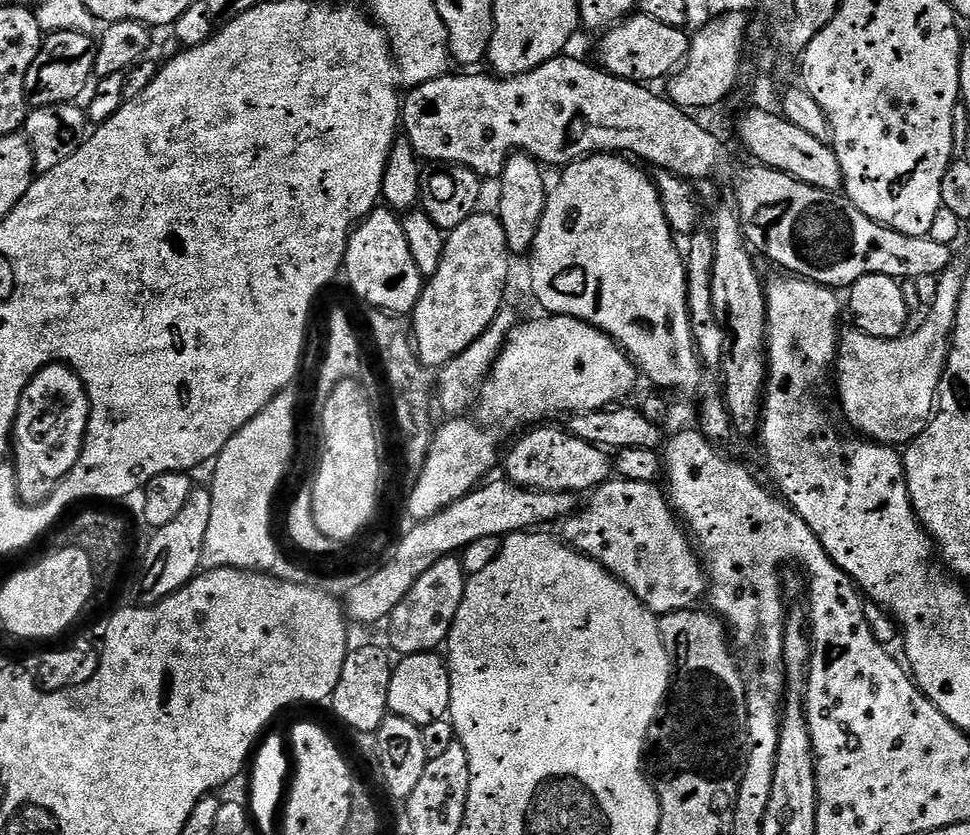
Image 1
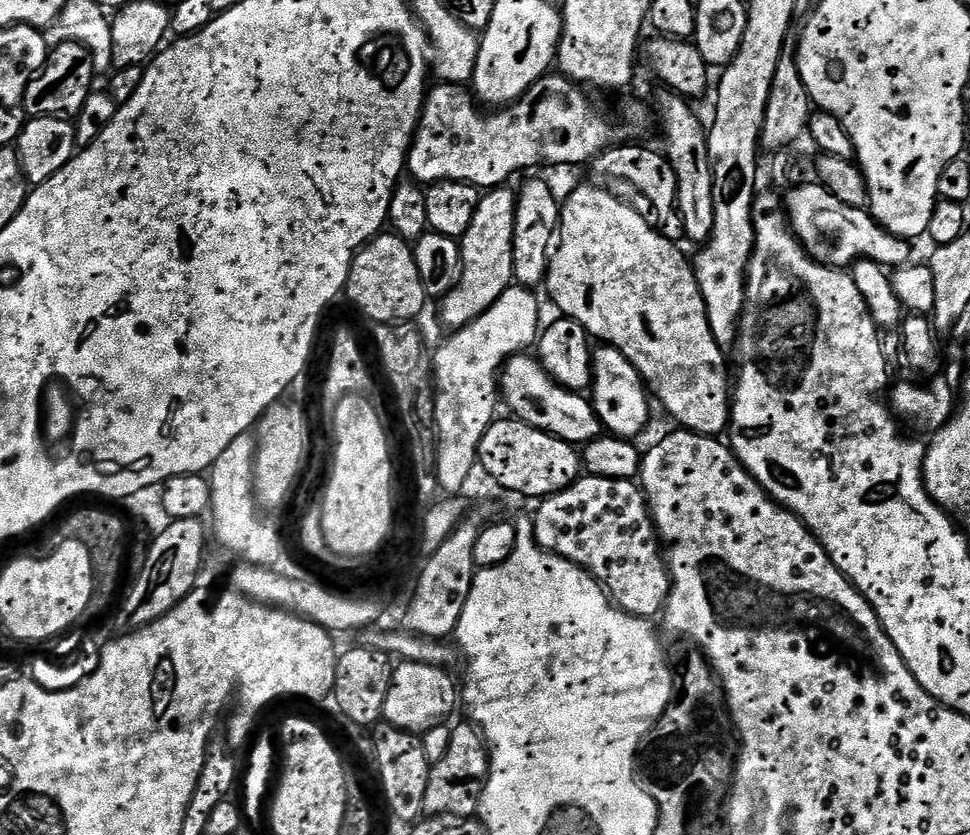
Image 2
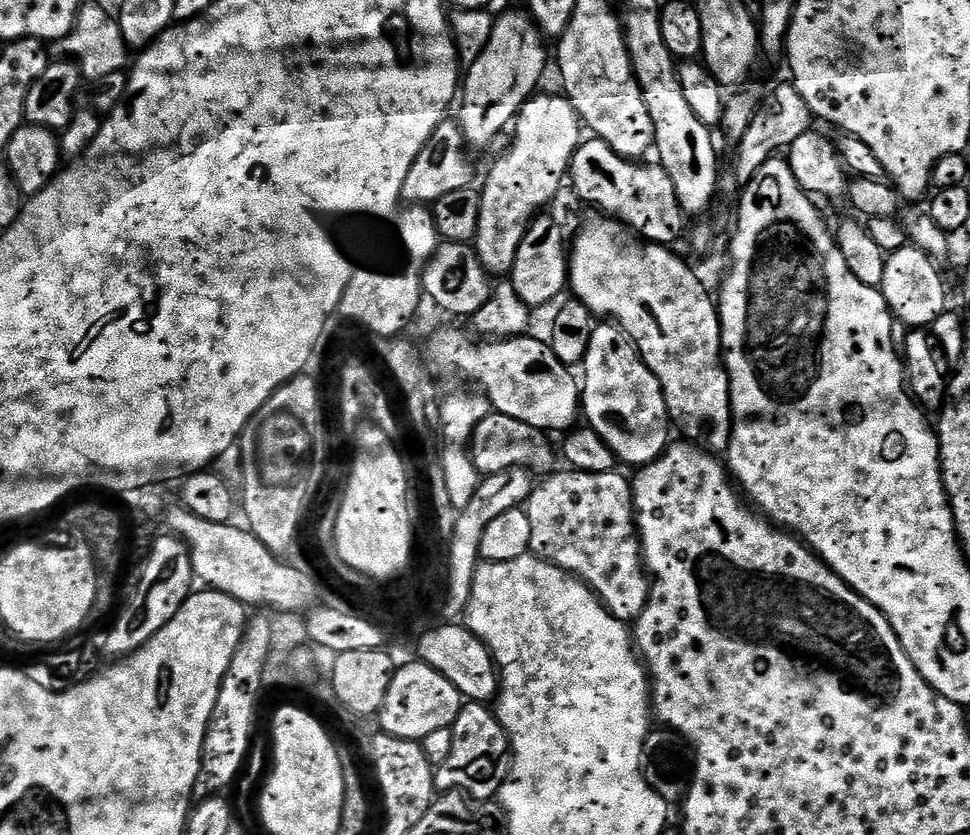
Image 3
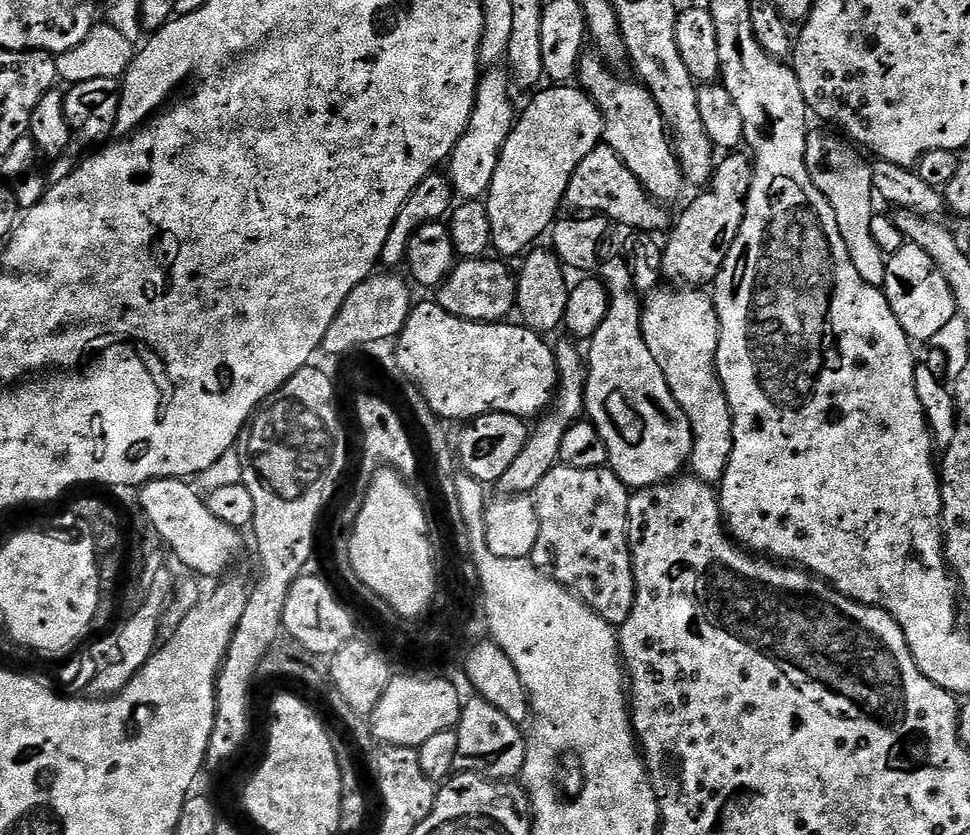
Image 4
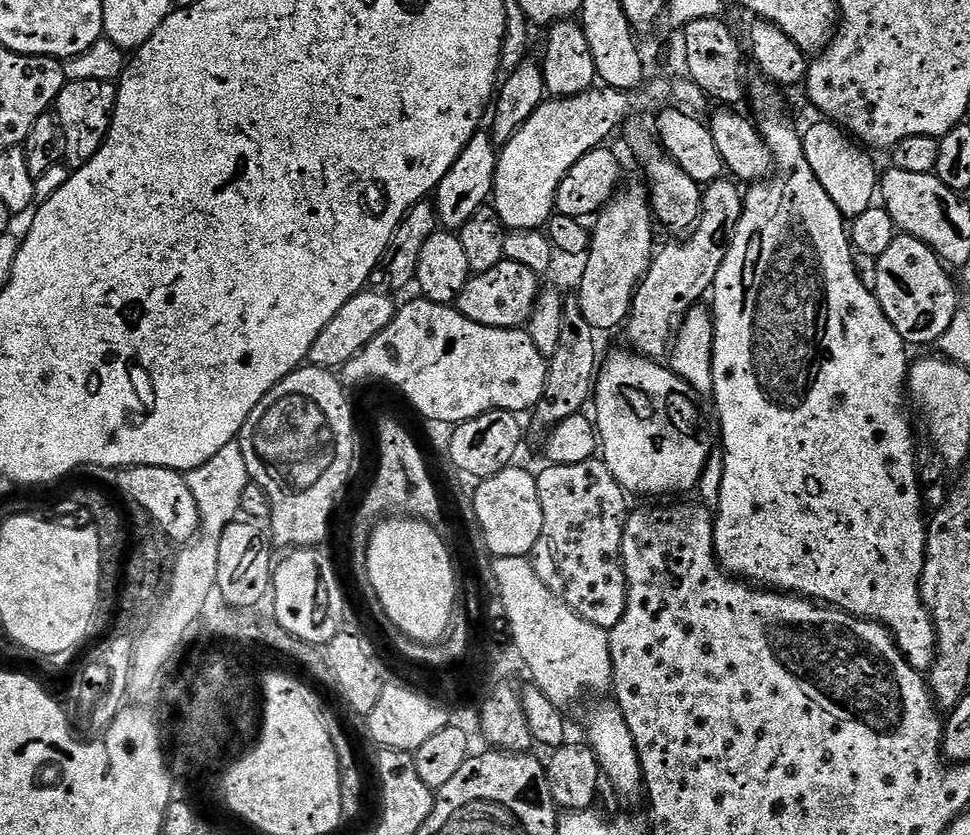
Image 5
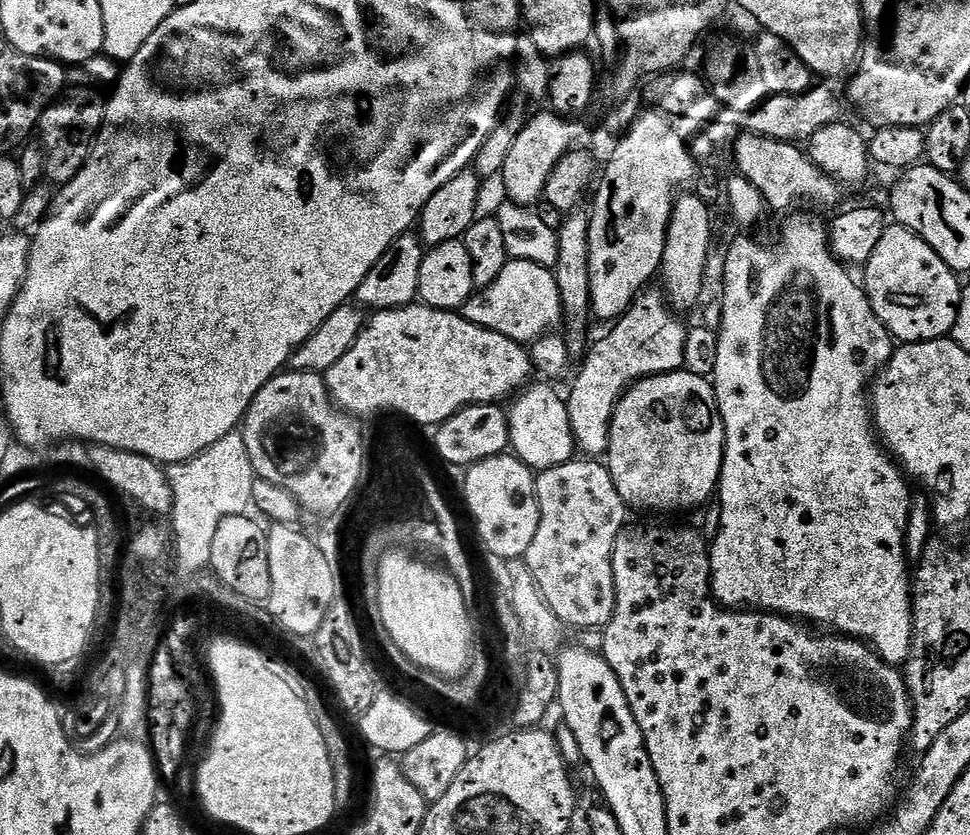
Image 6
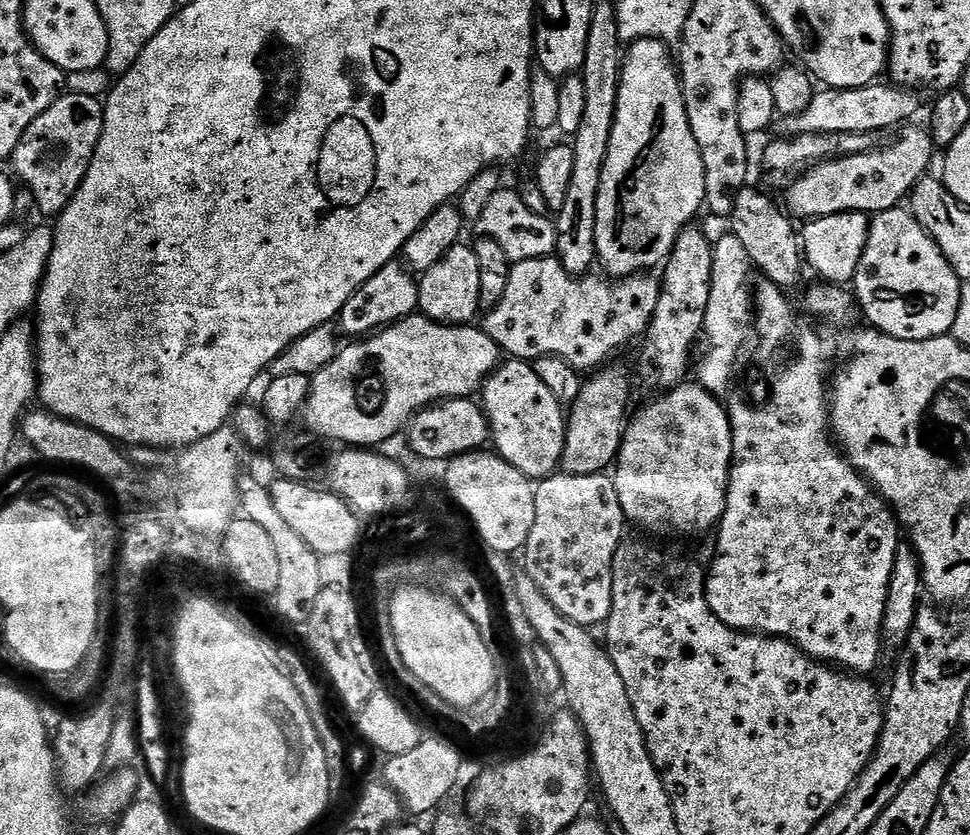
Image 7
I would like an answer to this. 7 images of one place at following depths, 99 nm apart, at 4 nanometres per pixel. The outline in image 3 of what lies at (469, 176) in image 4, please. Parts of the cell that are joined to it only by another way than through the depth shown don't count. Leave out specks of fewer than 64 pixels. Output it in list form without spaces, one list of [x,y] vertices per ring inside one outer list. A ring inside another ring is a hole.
[[[527,11],[504,12],[501,16],[497,15],[495,21],[486,50],[478,54],[478,62],[467,65],[462,80],[458,123],[469,149],[484,148],[494,143],[496,135],[516,120],[523,105],[540,88],[544,67],[550,64],[549,49],[548,52],[544,49],[545,37]]]

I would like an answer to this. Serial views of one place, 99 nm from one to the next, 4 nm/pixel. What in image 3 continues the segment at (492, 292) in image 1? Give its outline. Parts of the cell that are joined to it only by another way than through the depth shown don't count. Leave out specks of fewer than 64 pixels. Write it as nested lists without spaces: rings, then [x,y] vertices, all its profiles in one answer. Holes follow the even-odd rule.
[[[541,94],[533,95],[521,108],[514,122],[514,129],[516,128],[514,140],[510,148],[495,162],[486,178],[484,188],[481,187],[480,190],[480,217],[474,247],[482,266],[489,274],[511,273],[514,258],[518,254],[518,246],[522,246],[526,230],[538,213],[549,205],[556,192],[563,187],[571,169],[573,155],[582,143],[584,128],[571,101],[562,94],[557,96]]]

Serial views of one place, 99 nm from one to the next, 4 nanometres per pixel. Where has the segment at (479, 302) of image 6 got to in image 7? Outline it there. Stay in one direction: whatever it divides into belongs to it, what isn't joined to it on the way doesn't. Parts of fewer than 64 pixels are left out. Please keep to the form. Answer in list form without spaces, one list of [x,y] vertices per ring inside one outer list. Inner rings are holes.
[[[555,255],[517,260],[512,265],[510,283],[506,285],[506,294],[502,302],[494,306],[482,320],[484,333],[500,347],[501,353],[525,362],[534,362],[543,356],[557,356],[581,373],[588,374],[607,365],[615,352],[623,350],[627,344],[647,333],[652,325],[652,315],[658,306],[662,284],[652,274],[637,274],[623,278],[605,278],[603,275],[589,274],[572,276],[557,260]]]

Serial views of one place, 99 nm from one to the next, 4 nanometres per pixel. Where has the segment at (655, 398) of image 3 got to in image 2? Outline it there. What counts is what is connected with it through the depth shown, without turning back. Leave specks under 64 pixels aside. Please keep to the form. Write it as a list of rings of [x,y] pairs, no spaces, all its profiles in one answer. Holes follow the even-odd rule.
[[[600,346],[597,347],[597,349],[595,349],[592,358],[592,383],[590,385],[590,399],[592,402],[592,407],[595,408],[601,425],[603,425],[603,427],[607,429],[607,431],[611,433],[611,435],[621,438],[636,438],[636,435],[638,435],[639,432],[642,431],[643,428],[646,427],[648,424],[648,396],[650,400],[649,389],[646,387],[644,380],[638,374],[638,370],[636,369],[636,367],[634,367],[634,365],[632,365],[631,362],[628,361],[627,358],[625,358],[618,349],[610,348],[607,346]]]

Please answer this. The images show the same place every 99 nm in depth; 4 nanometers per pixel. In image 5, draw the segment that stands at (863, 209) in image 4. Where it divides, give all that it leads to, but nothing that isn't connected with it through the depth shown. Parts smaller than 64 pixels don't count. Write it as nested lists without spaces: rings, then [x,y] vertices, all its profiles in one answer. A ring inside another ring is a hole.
[[[820,122],[812,124],[808,129],[803,129],[802,139],[806,162],[810,162],[810,170],[822,182],[826,194],[838,206],[838,210],[845,218],[861,216],[873,207],[878,196],[878,171],[876,164],[863,152],[865,149],[839,124]]]

